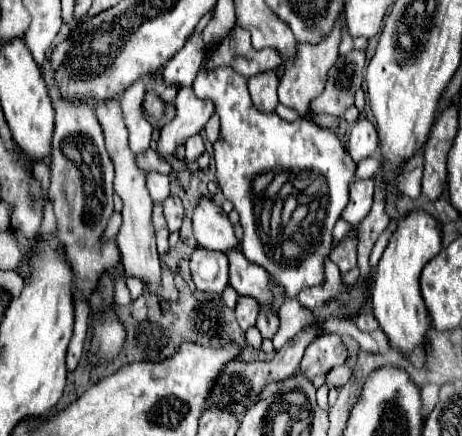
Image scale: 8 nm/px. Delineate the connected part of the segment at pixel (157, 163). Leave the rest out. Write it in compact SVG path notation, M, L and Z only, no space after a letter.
M151 148L142 154L136 155L136 162L145 175L152 171L169 175L173 170L171 163L167 160L162 160L157 152Z

